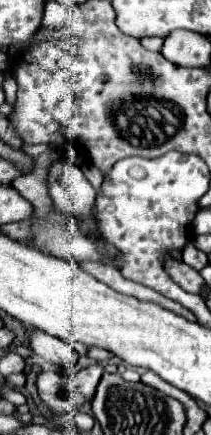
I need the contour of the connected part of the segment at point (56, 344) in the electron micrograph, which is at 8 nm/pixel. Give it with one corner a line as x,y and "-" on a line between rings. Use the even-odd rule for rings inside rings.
29,328
31,330
31,348
35,354
43,356
45,360
59,364
59,366
75,366
79,356
75,354
75,350
65,344
59,338
53,338
51,334
39,330
39,328

